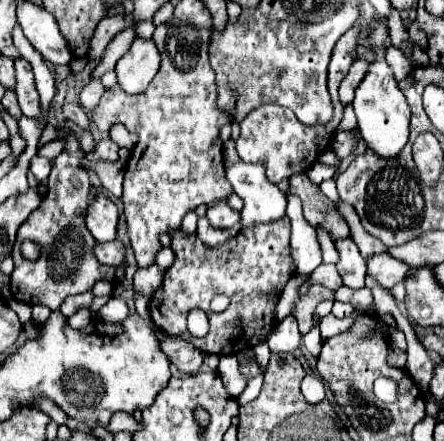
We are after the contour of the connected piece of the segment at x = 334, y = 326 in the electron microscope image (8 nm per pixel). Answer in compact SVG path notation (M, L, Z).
M356 308L354 312L352 312L352 316L348 316L348 318L339 319L333 316L332 314L327 315L320 322L320 332L322 332L322 338L326 340L326 338L330 338L330 336L336 336L336 334L342 334L342 332L346 332L354 322L356 322L356 318L358 316L362 316L362 314L366 314L368 310L366 308Z

